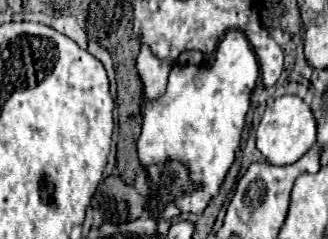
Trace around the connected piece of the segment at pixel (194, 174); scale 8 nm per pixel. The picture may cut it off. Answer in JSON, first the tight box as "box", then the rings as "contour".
{"box":[136,29,260,215],"contour":[[[230,29],[224,39],[218,45],[216,57],[212,65],[180,65],[176,63],[170,71],[166,93],[156,101],[146,101],[142,111],[142,133],[136,141],[138,157],[144,167],[150,163],[166,163],[168,159],[178,159],[190,167],[190,177],[196,183],[202,183],[202,189],[180,195],[176,199],[176,205],[182,209],[182,213],[196,213],[200,215],[212,197],[218,195],[218,189],[234,163],[234,153],[240,145],[240,133],[244,127],[244,117],[250,107],[250,93],[254,89],[254,83],[260,75],[256,55],[252,53],[252,47],[248,45],[248,39],[238,29]]]}

